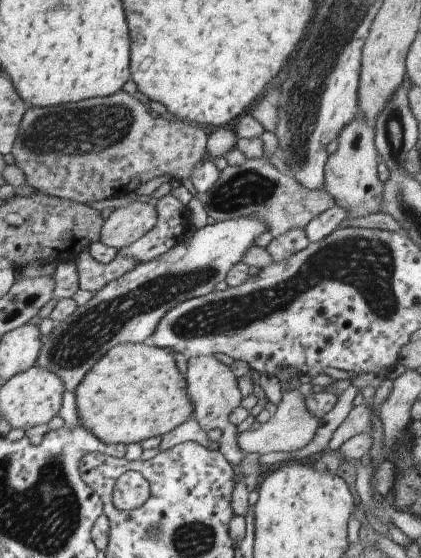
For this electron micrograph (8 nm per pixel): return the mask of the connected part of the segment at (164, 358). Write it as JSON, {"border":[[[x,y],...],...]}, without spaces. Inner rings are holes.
{"border":[[[149,342],[124,343],[110,349],[93,367],[87,371],[83,381],[75,389],[75,403],[79,423],[93,433],[99,441],[108,444],[139,443],[146,439],[173,431],[192,417],[193,403],[187,395],[187,381],[179,373],[173,353],[155,347]]]}

